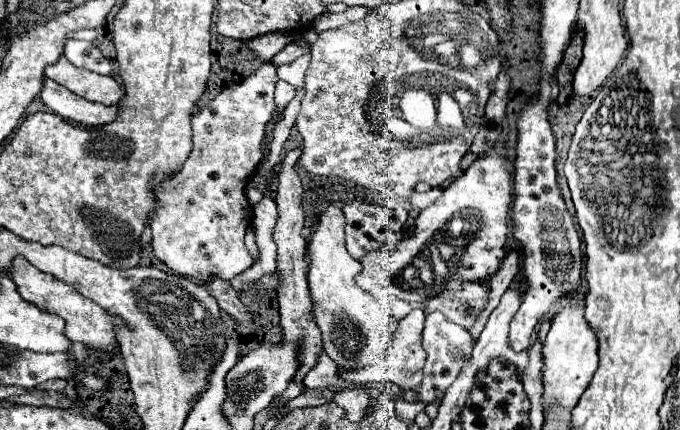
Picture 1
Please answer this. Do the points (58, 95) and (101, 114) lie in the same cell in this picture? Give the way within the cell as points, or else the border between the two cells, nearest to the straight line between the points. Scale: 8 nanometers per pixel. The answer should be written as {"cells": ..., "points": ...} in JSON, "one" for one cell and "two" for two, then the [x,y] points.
{"cells":"one","points":[[81,109]]}

